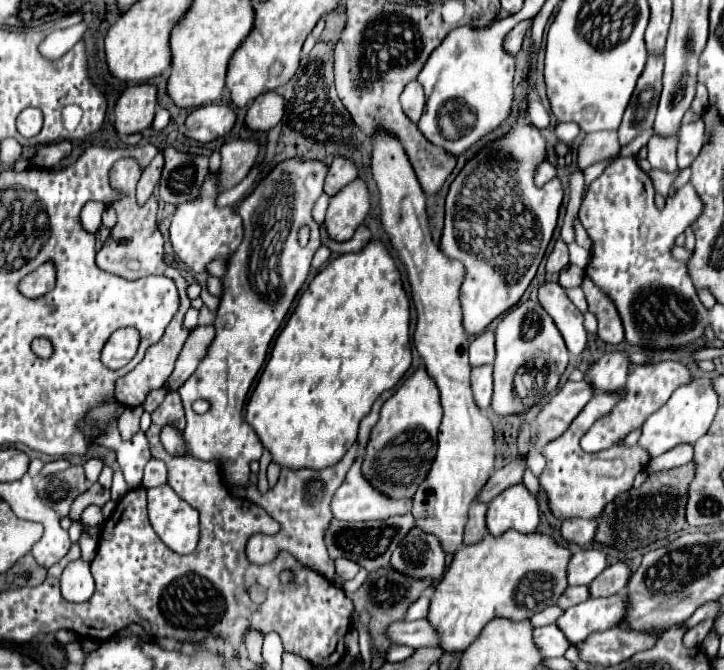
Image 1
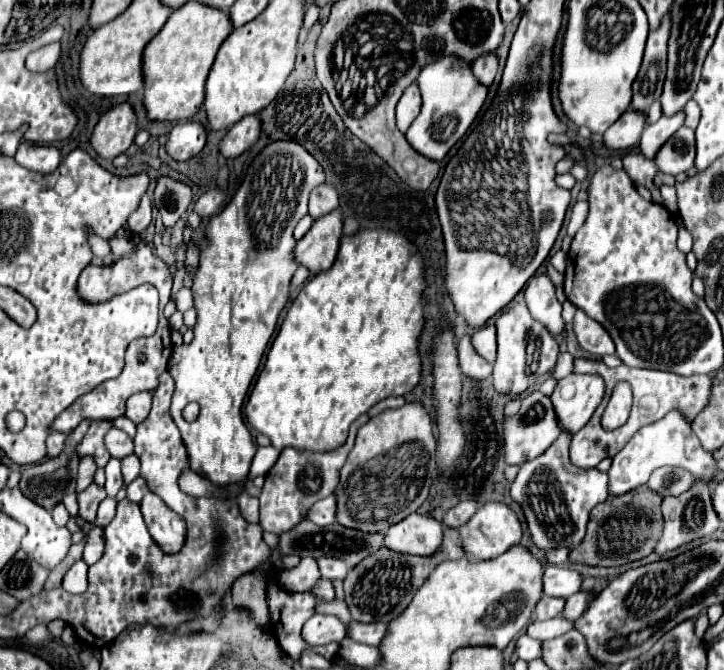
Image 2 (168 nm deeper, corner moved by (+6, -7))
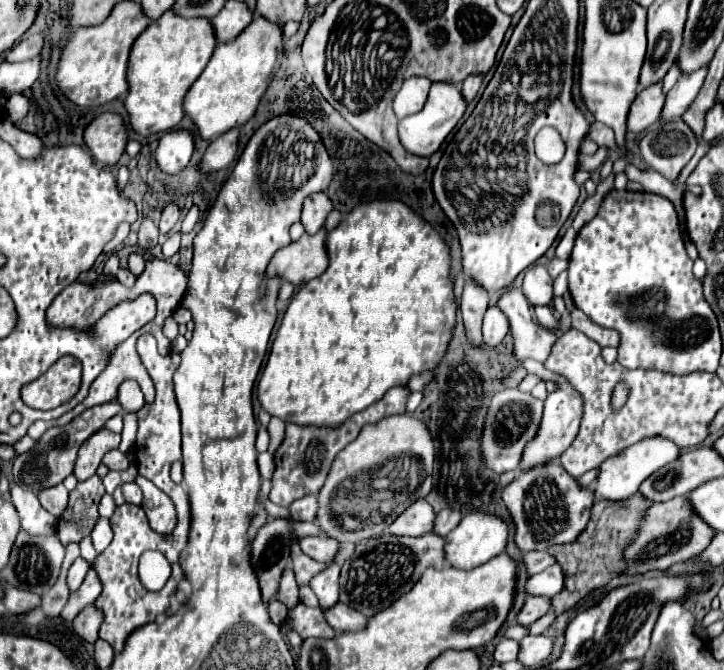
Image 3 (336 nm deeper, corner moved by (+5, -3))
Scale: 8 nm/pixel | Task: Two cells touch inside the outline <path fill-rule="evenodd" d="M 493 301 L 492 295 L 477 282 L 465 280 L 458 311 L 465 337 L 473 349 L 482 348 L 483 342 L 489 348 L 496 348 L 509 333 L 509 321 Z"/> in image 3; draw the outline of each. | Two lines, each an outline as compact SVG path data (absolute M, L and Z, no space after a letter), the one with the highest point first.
M471 279L465 280L458 311L461 312L466 340L473 349L483 347L482 324L484 312L492 301L492 295L482 289L477 282Z
M492 302L484 312L482 334L483 342L489 348L496 348L509 333L509 321L500 311L497 304Z

